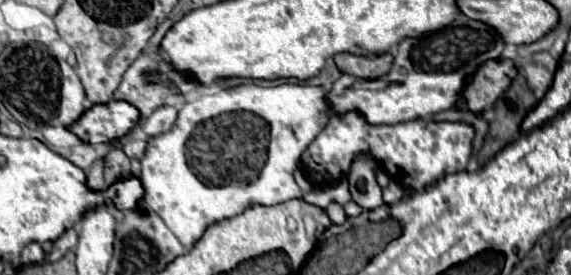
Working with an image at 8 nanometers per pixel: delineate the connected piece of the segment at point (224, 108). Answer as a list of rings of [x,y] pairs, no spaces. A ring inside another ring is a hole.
[[[248,83],[248,85],[240,85],[236,89],[230,89],[230,91],[220,91],[220,93],[214,93],[214,95],[204,95],[192,103],[186,103],[180,111],[178,111],[178,119],[174,123],[174,127],[168,131],[168,133],[162,133],[158,137],[152,137],[148,139],[148,149],[146,149],[146,155],[142,157],[142,175],[140,175],[140,181],[142,181],[142,187],[144,187],[144,201],[146,205],[156,211],[162,221],[168,225],[168,229],[178,237],[178,241],[190,251],[196,241],[202,237],[202,233],[222,221],[222,219],[230,219],[238,213],[242,213],[246,207],[250,205],[278,205],[278,203],[284,203],[288,199],[294,199],[294,197],[304,197],[304,191],[296,185],[294,181],[294,171],[300,167],[300,157],[302,153],[306,151],[306,147],[314,141],[314,137],[322,131],[322,127],[328,123],[328,117],[330,117],[330,105],[326,103],[324,99],[324,89],[322,87],[312,87],[312,85],[292,85],[292,83],[284,83],[284,85],[278,85],[278,87],[258,87],[254,83]]]

